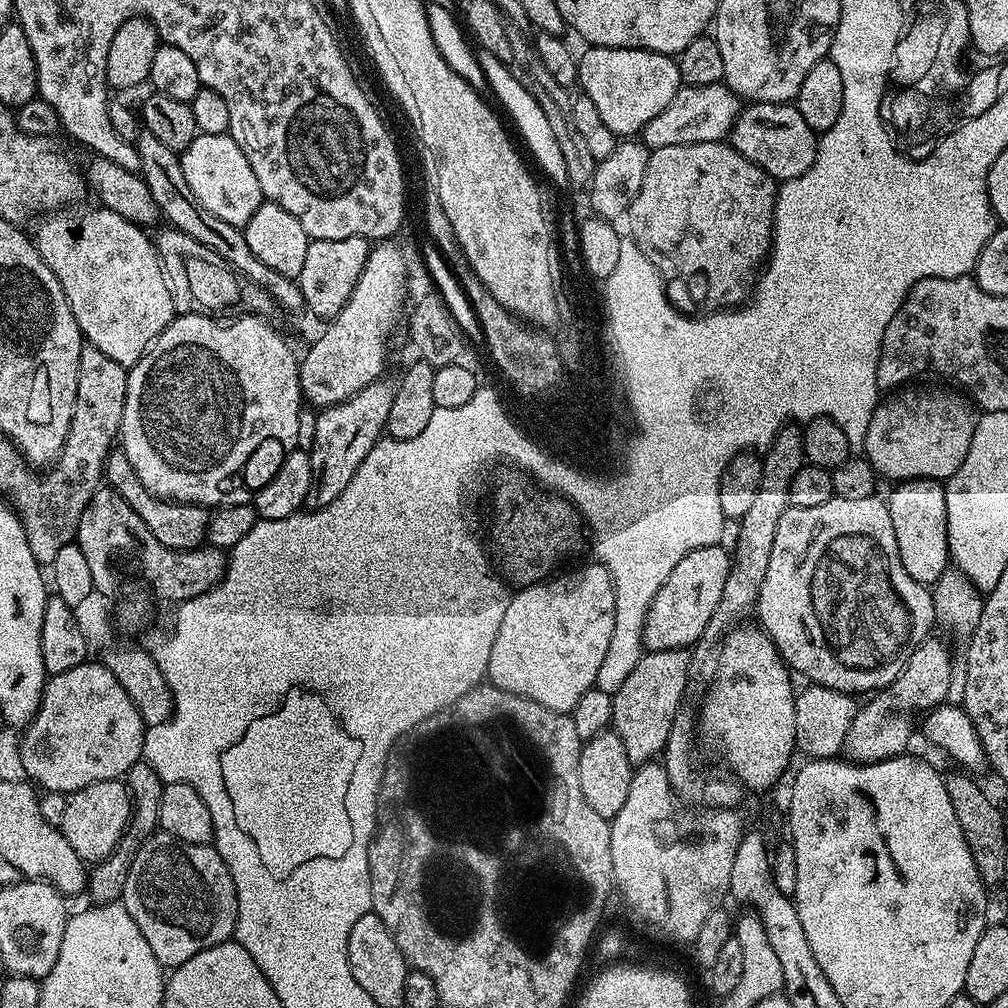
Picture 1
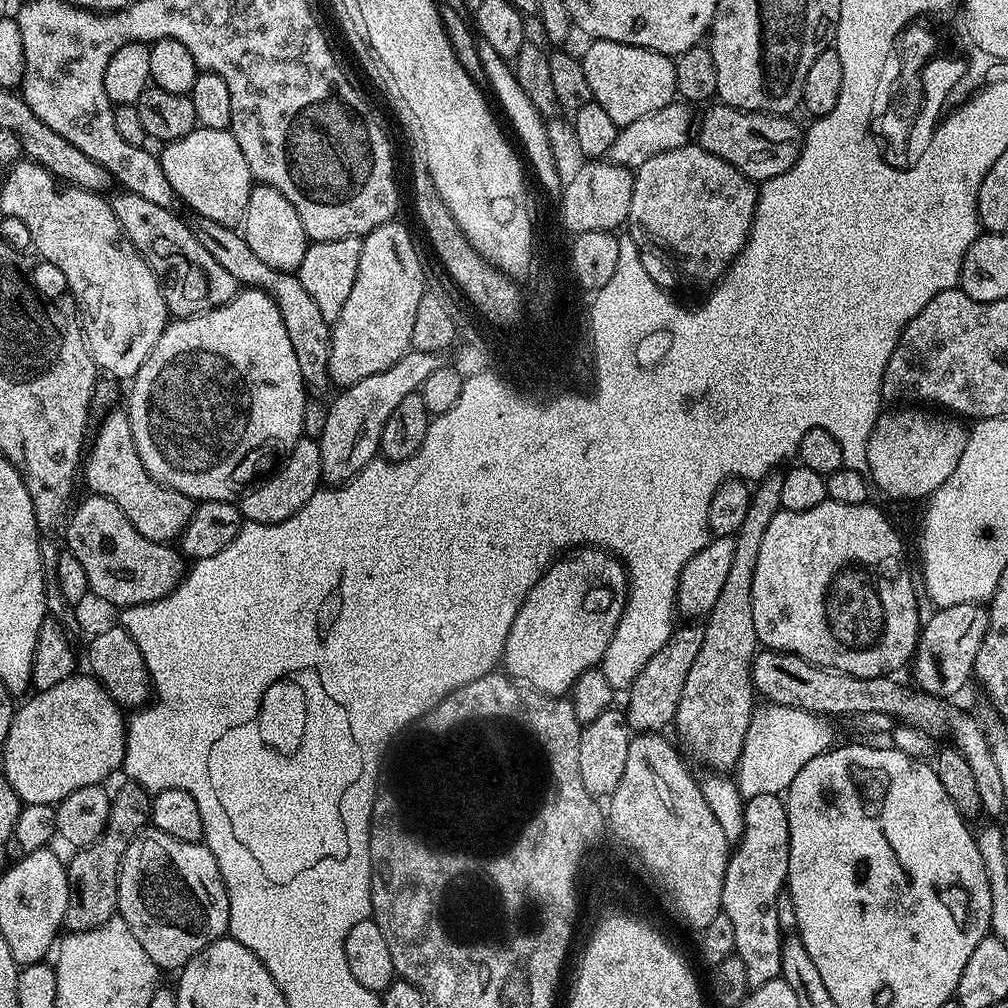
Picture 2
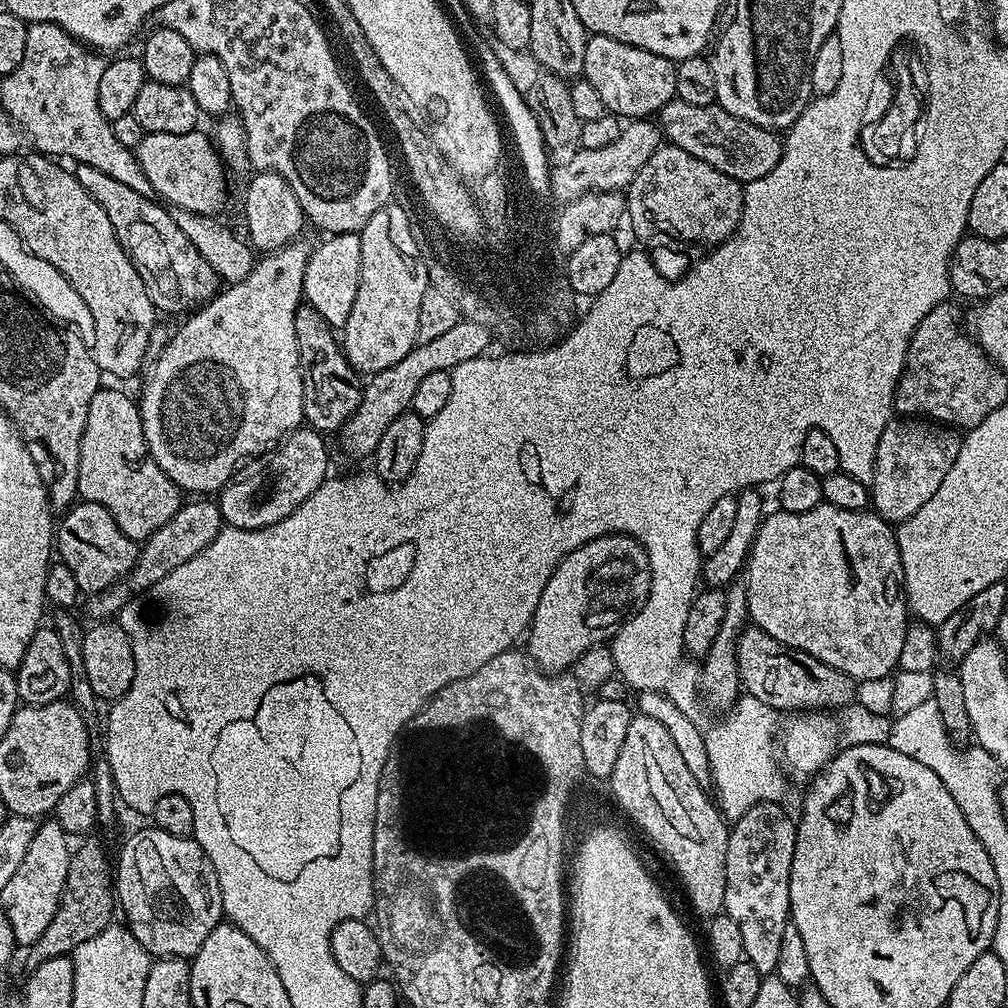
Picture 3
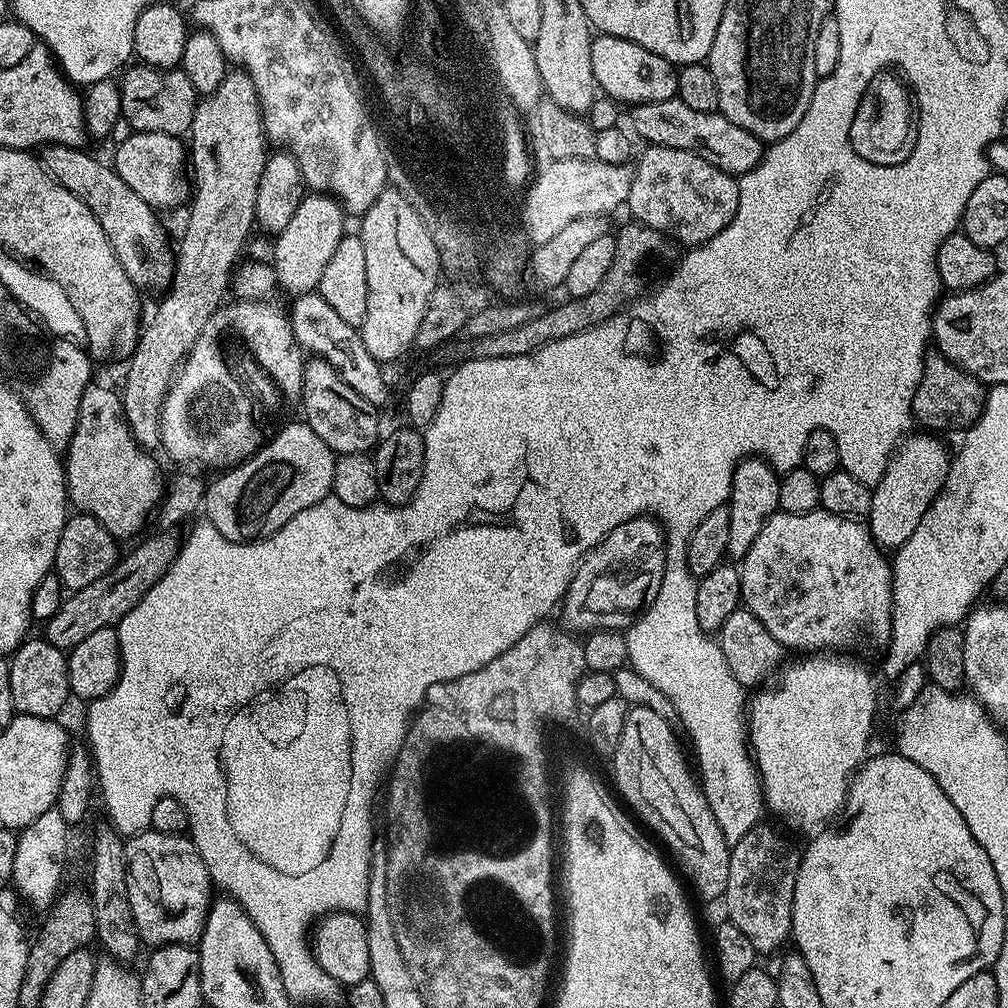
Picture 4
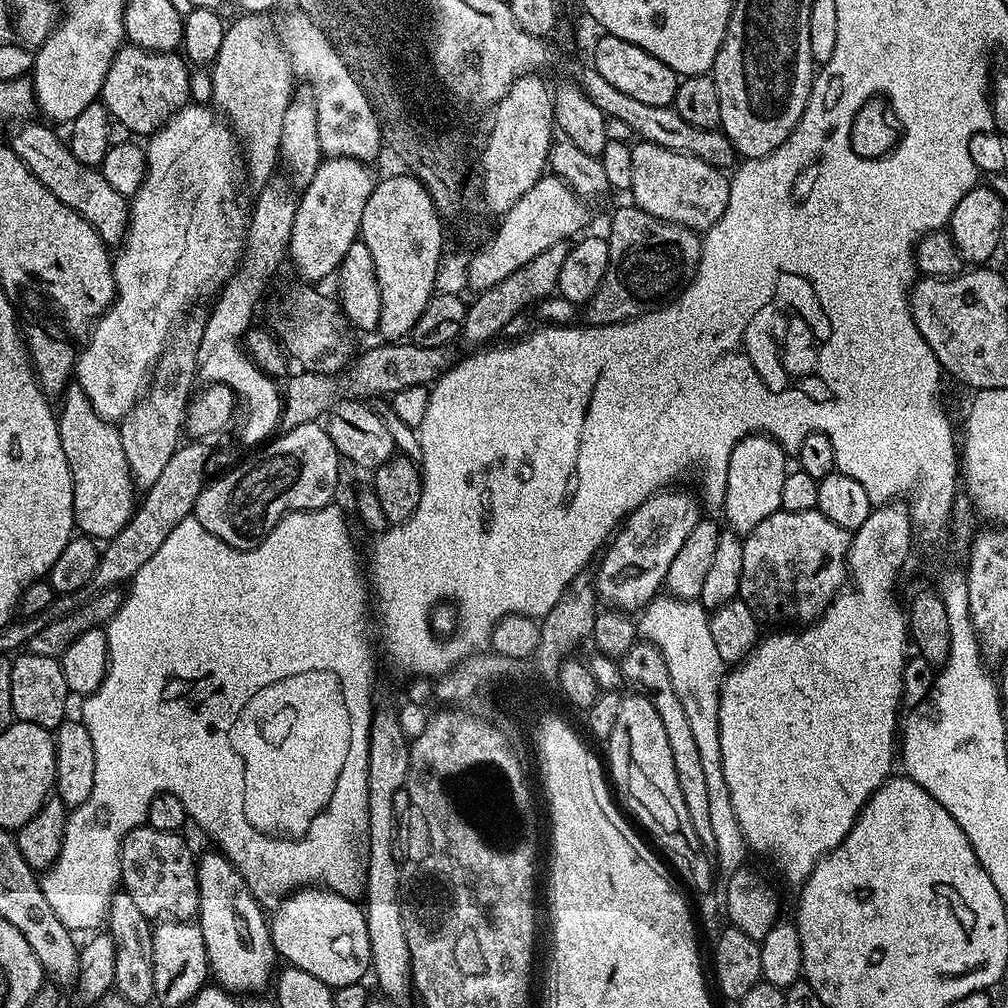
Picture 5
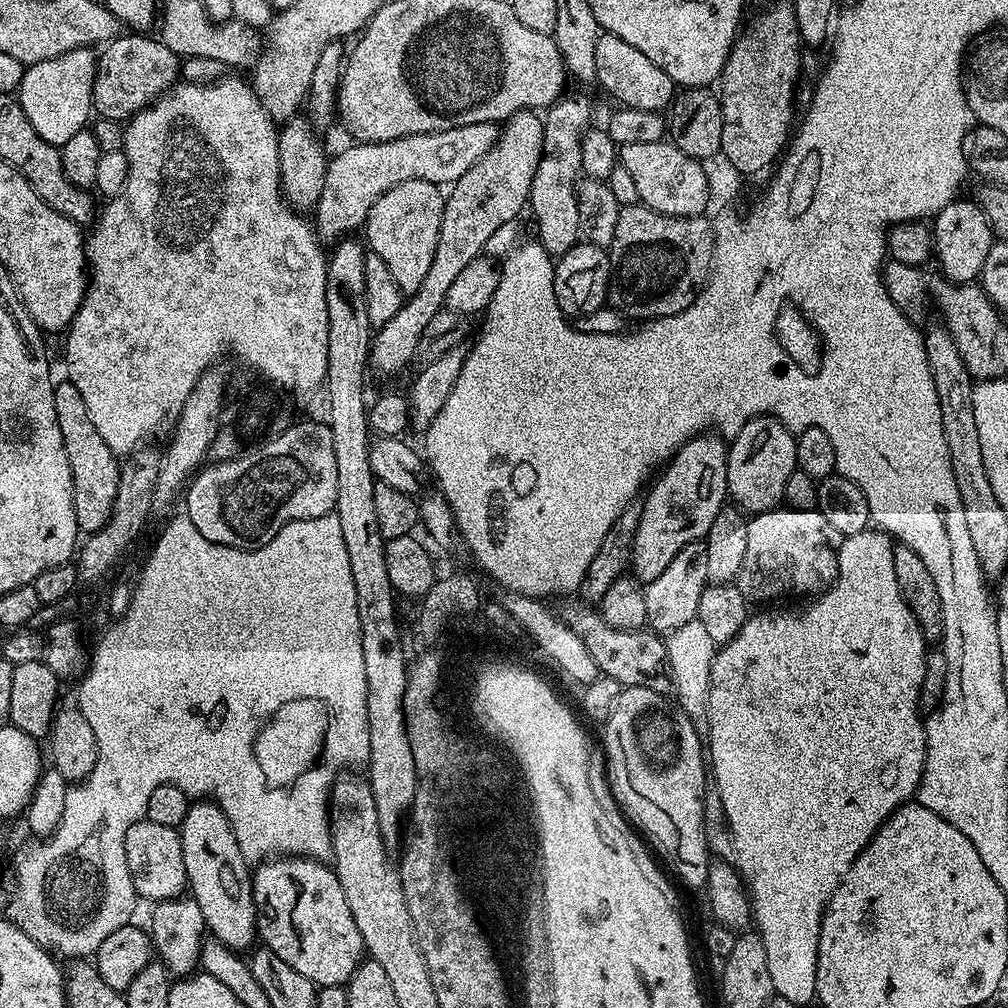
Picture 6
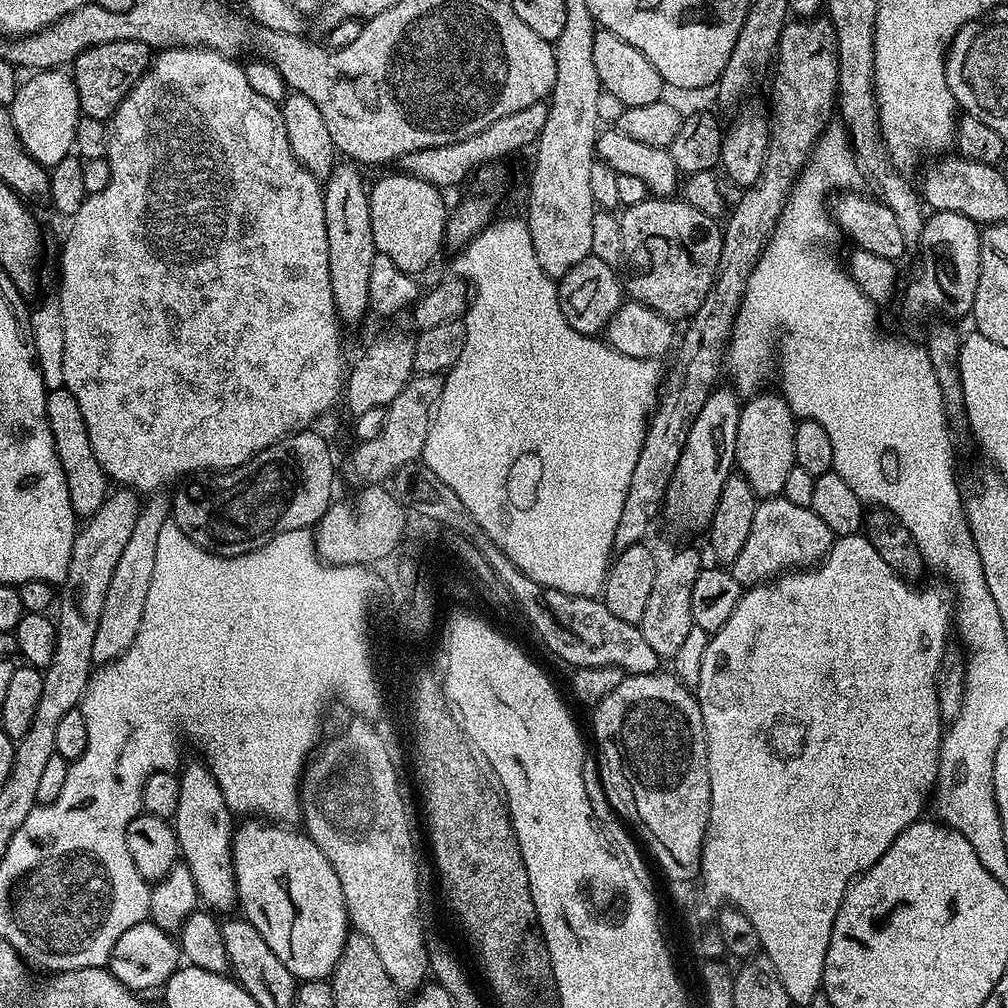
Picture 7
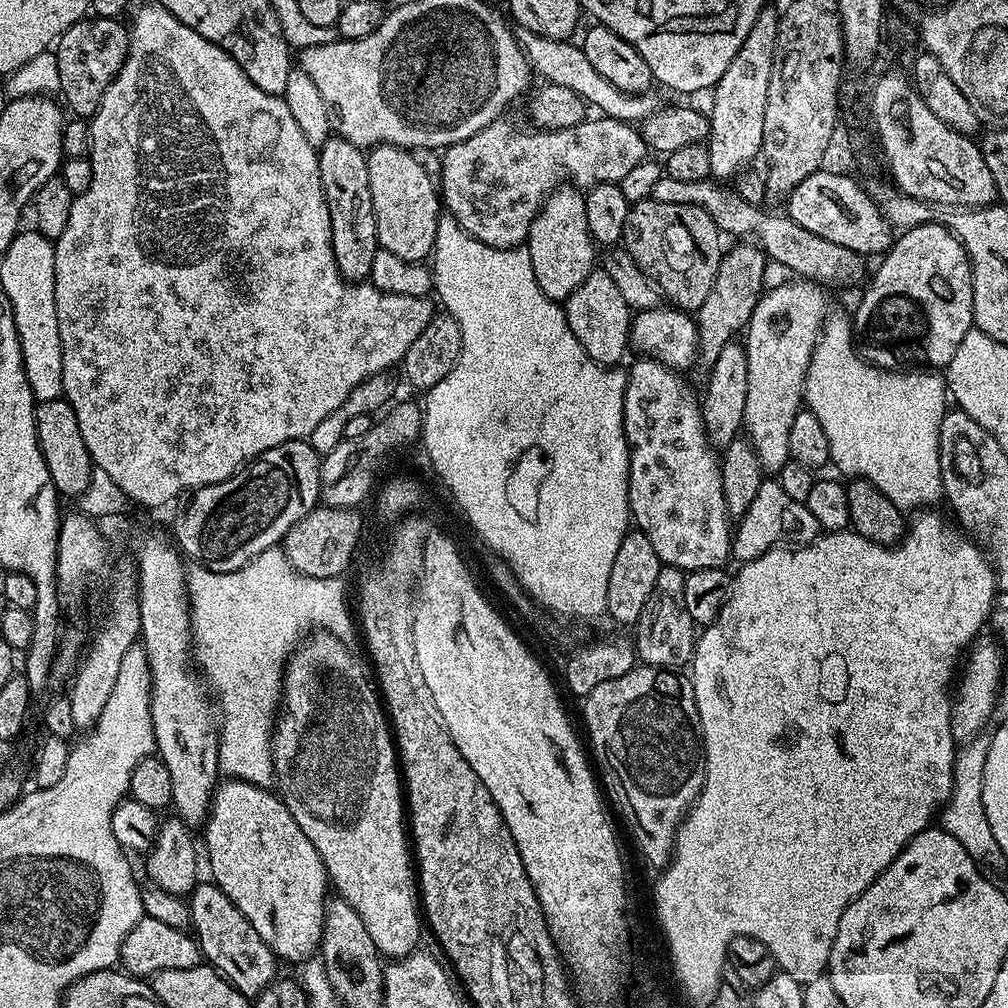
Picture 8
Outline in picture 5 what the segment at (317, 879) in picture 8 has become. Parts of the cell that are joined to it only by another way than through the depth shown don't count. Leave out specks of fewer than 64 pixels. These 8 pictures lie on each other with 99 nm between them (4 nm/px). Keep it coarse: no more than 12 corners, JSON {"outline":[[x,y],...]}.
{"outline":[[304,886],[271,913],[277,957],[339,990],[372,967],[355,899]]}

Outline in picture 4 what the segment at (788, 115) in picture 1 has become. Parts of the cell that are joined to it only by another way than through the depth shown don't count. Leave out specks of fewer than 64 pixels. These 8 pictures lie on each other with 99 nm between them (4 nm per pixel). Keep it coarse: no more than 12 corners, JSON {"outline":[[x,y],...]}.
{"outline":[[679,98],[637,104],[645,145],[690,150],[737,178],[762,142]]}

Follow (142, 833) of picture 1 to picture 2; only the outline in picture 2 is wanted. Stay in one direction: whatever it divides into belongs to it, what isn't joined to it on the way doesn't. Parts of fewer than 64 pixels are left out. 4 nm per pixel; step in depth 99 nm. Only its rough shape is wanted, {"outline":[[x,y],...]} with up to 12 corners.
{"outline":[[136,781],[111,797],[102,835],[67,863],[71,932],[119,911],[121,860],[147,827]]}

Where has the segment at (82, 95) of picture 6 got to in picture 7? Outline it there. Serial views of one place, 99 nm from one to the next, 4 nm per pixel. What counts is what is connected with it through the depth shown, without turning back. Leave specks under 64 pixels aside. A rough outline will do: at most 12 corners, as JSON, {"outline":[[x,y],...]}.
{"outline":[[36,70],[10,105],[20,145],[51,169],[82,115],[64,70]]}

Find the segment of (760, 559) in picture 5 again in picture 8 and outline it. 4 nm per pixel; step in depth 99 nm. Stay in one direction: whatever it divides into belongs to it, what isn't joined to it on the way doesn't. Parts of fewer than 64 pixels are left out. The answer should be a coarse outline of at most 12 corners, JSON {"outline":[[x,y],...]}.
{"outline":[[779,479],[758,486],[735,525],[740,564],[785,542],[811,542],[820,523]]}

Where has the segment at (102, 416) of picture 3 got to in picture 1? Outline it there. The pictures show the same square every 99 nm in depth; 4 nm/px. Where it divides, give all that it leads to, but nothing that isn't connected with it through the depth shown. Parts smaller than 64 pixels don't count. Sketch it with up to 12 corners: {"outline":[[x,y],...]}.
{"outline":[[123,450],[104,461],[107,487],[162,546],[207,541],[209,509],[177,504],[142,486]]}

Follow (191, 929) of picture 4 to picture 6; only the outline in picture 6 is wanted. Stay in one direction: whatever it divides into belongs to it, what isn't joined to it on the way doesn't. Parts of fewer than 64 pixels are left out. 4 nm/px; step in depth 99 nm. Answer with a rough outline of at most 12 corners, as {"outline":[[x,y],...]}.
{"outline":[[142,819],[126,830],[126,866],[141,901],[188,888],[177,829]]}

